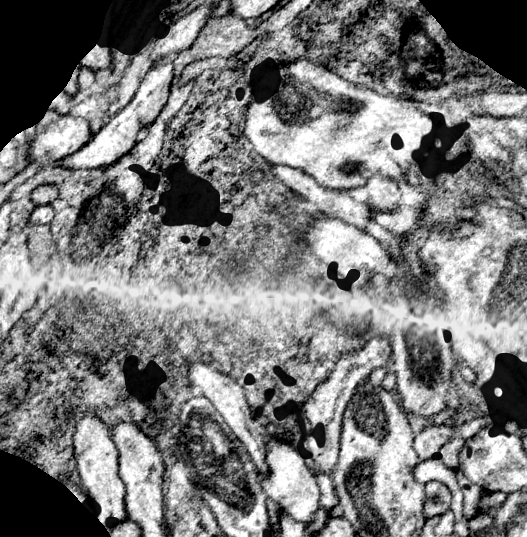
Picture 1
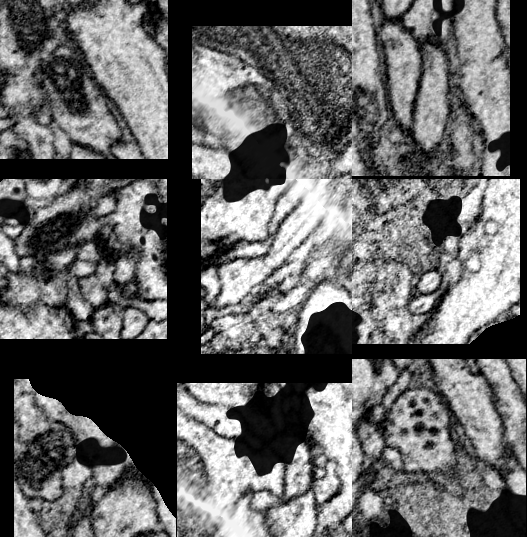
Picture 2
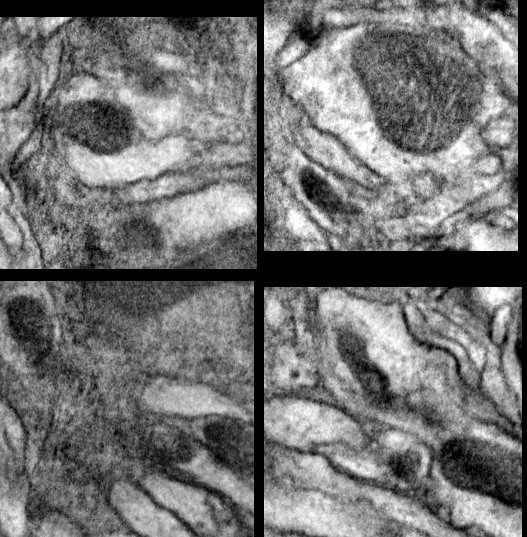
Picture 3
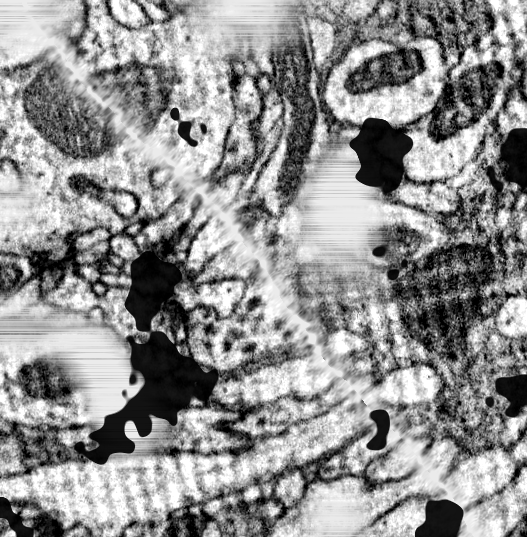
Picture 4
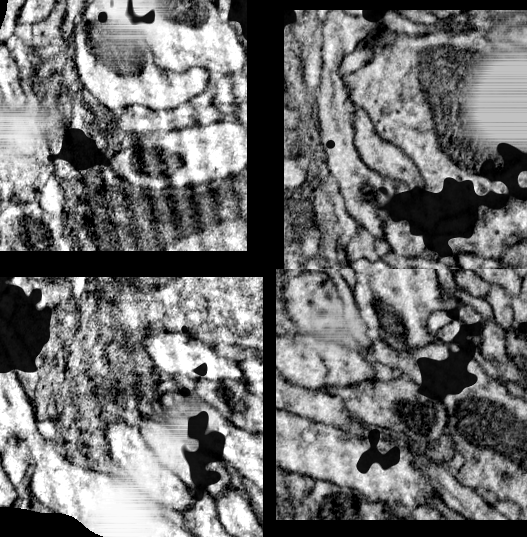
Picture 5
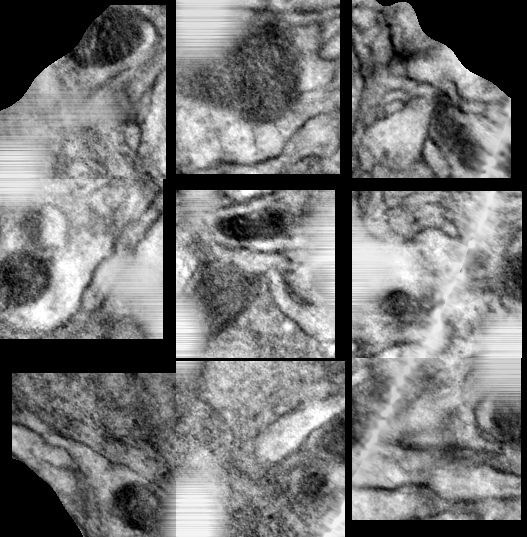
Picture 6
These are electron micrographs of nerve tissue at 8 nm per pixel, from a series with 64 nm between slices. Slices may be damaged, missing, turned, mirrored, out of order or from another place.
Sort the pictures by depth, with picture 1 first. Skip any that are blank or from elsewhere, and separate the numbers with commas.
1, 6, 3, 5, 2, 4

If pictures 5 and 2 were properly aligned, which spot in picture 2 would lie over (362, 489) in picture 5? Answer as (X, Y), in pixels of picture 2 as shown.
(156, 62)

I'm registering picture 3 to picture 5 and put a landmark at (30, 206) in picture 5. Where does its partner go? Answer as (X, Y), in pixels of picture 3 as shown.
(18, 289)

